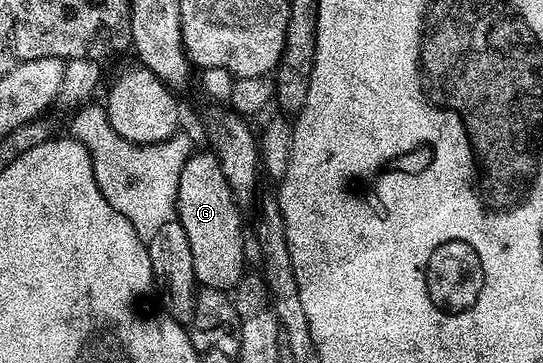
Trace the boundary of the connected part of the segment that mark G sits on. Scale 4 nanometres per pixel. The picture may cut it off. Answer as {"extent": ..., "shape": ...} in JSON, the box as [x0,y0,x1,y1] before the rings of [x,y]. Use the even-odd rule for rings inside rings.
{"extent":[175,150,246,292],"shape":[[[211,150],[193,151],[188,161],[182,166],[182,174],[178,178],[178,198],[176,199],[175,219],[180,221],[182,230],[186,230],[186,238],[190,241],[190,254],[194,258],[194,274],[200,288],[213,288],[228,292],[235,289],[240,279],[246,275],[244,268],[244,220],[242,209],[236,204],[234,194],[230,190],[230,182],[226,182],[226,174],[222,174],[222,166],[216,153]]]}

